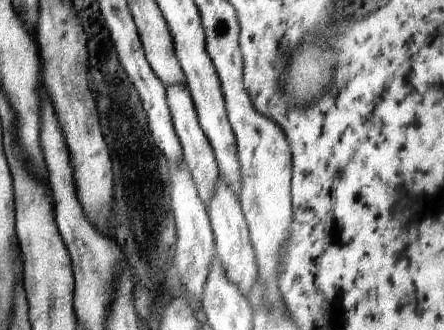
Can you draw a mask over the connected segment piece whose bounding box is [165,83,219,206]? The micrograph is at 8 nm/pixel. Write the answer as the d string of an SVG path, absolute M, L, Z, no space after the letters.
M178 83L174 85L165 85L165 89L167 103L172 117L172 124L174 125L176 136L183 150L183 158L187 162L187 168L190 169L191 176L194 177L200 200L206 206L209 198L212 196L217 178L219 177L218 165L215 161L213 148L205 132L200 128L196 109L194 108L194 101L187 87L182 83Z

